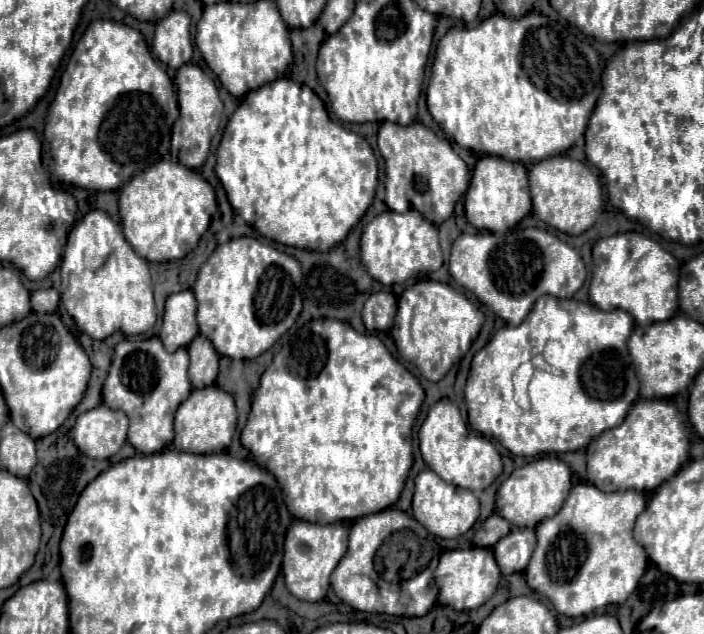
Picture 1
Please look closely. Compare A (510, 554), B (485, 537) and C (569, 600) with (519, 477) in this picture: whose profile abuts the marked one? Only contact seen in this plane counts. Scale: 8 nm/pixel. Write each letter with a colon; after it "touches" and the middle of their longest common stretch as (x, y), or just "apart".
A: touches (523, 527)
B: touches (504, 518)
C: touches (559, 508)

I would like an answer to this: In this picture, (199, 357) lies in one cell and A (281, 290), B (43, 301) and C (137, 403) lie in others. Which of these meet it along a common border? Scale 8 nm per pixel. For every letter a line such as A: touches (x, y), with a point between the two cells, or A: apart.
A: touches (211, 343)
B: apart
C: touches (188, 369)

